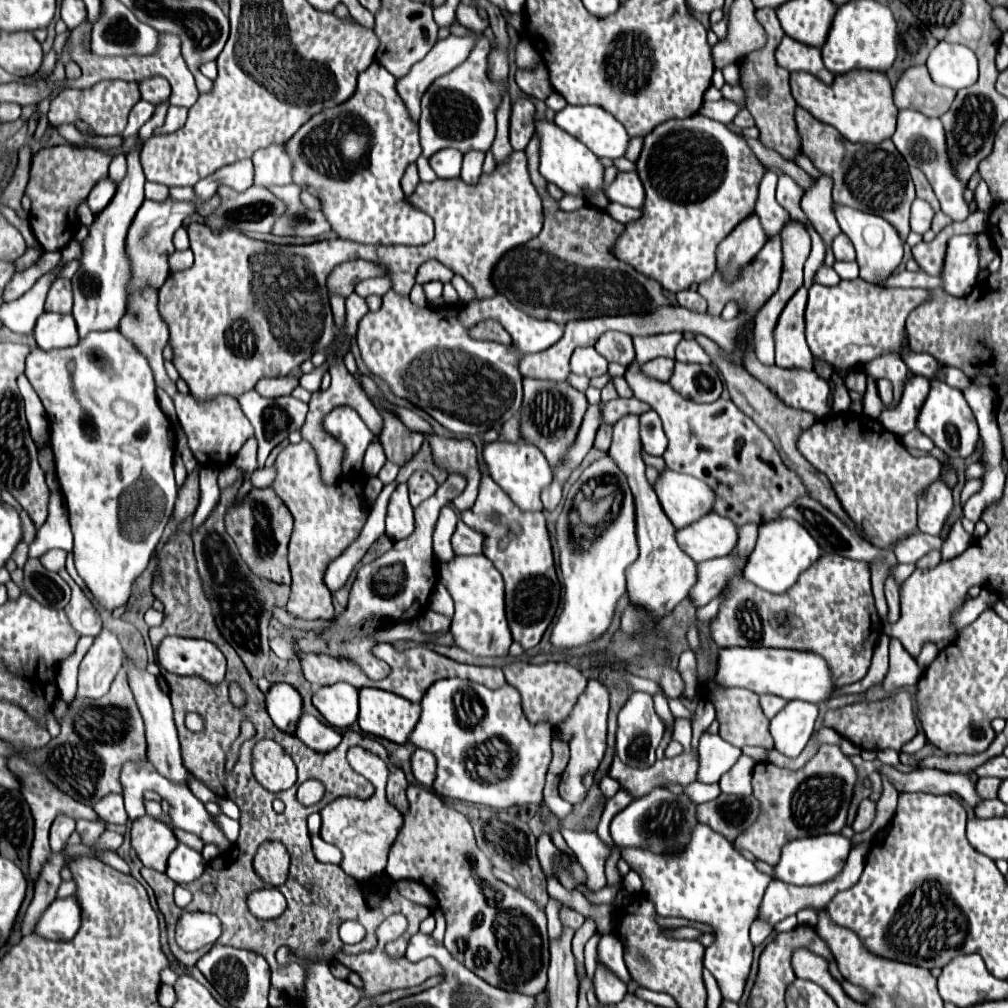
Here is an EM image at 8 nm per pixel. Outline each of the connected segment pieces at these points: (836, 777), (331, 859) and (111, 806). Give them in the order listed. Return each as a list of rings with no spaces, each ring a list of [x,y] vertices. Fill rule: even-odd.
[[[822,745],[820,751],[798,771],[788,771],[768,761],[756,763],[752,771],[752,791],[754,797],[760,799],[762,813],[760,819],[734,841],[734,847],[774,867],[780,861],[784,843],[800,837],[840,833],[846,825],[856,781],[856,767],[838,745]]]
[[[320,835],[312,837],[312,847],[322,863],[340,863],[340,851],[334,845],[328,845],[324,839],[320,839]]]
[[[112,793],[112,795],[106,795],[104,799],[100,799],[98,803],[92,805],[92,809],[98,813],[100,819],[104,819],[106,823],[118,823],[118,825],[124,825],[128,815],[124,811],[124,801],[122,801],[122,795],[120,793]]]

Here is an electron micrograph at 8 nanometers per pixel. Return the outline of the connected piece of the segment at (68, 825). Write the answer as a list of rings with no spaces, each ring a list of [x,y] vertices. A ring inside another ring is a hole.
[[[58,815],[50,827],[50,847],[52,847],[52,853],[60,853],[62,847],[66,845],[68,837],[72,835],[74,831],[74,819],[68,817],[68,815]]]

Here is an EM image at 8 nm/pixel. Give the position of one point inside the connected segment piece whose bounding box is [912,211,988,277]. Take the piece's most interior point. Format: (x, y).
(930, 256)

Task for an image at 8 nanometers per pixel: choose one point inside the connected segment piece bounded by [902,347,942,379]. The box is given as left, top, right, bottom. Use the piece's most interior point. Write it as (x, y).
(926, 365)

